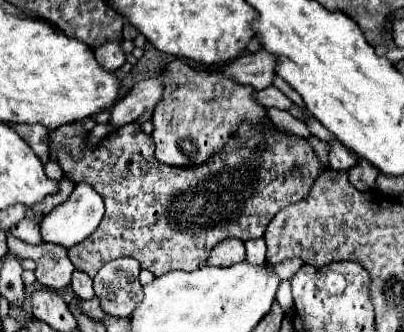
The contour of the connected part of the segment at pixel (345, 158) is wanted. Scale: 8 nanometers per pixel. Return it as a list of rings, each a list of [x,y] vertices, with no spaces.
[[[337,140],[331,144],[331,152],[329,152],[329,168],[331,170],[349,170],[351,166],[355,166],[355,158],[349,154],[349,150]]]

